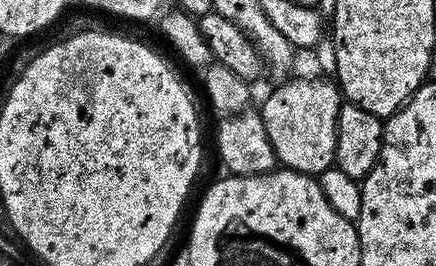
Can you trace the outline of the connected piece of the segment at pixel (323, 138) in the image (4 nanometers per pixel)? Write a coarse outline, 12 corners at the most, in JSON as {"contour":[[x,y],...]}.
{"contour":[[292,80],[262,107],[277,161],[323,174],[342,93]]}

